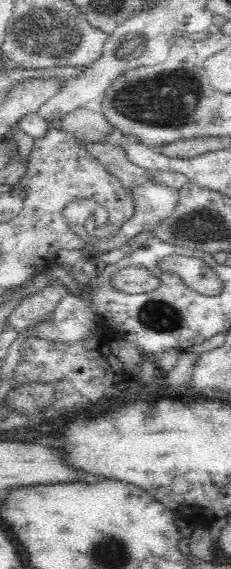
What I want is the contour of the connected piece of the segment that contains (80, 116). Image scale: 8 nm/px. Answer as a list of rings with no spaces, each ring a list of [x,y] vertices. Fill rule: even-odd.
[[[81,107],[61,118],[61,128],[73,135],[77,140],[84,143],[103,142],[105,135],[113,128],[104,114],[93,112]]]

